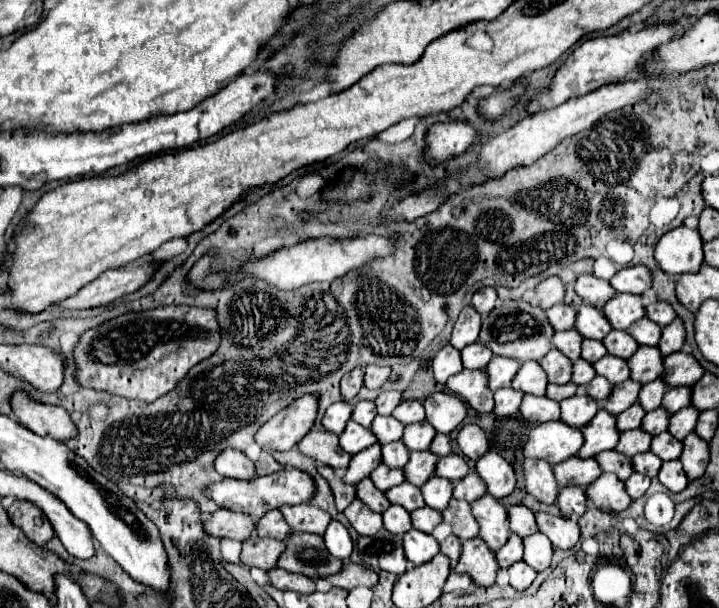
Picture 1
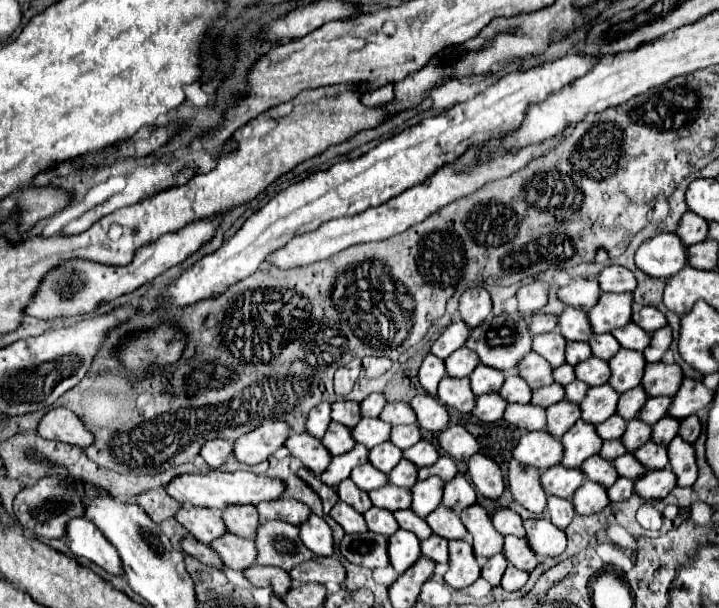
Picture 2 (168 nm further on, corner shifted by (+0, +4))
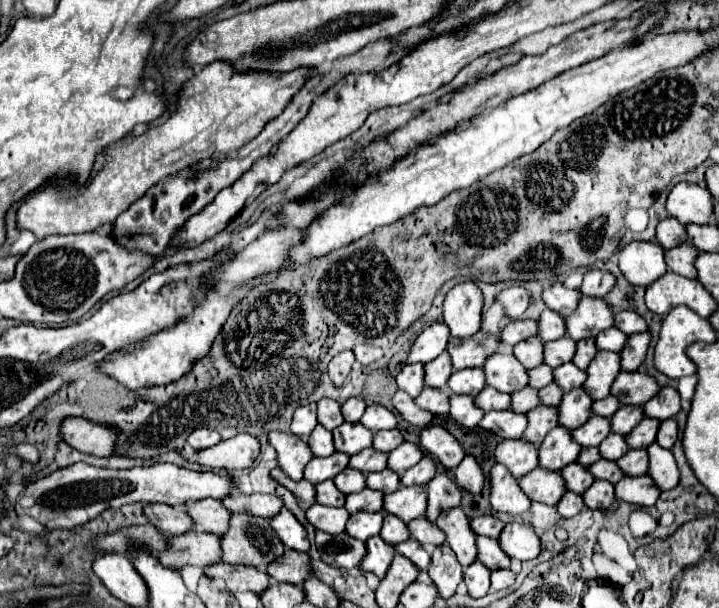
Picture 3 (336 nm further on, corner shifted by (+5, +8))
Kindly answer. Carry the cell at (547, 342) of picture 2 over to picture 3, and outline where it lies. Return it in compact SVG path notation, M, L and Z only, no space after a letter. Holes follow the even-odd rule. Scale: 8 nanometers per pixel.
M530 336L528 340L522 340L514 346L514 356L526 368L536 368L544 362L544 342L540 340L540 336Z

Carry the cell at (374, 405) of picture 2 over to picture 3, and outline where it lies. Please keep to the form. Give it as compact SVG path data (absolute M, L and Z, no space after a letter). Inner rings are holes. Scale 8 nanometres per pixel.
M362 396L348 398L348 400L342 404L342 414L344 414L344 420L346 420L346 422L360 422L364 410L366 410L366 402L364 402Z

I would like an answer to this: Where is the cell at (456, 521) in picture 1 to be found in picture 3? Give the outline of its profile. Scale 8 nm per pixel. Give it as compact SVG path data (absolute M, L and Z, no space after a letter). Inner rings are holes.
M416 518L408 524L408 528L412 532L412 538L416 538L422 546L428 546L428 544L440 546L446 540L446 534L440 528L436 528L436 524L430 522L428 518Z

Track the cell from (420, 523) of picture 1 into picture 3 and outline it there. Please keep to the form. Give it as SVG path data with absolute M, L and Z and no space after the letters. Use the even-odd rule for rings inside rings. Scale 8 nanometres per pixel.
M394 514L384 516L384 528L382 528L380 534L384 536L384 540L388 540L392 544L400 544L400 542L406 542L410 538L408 524Z

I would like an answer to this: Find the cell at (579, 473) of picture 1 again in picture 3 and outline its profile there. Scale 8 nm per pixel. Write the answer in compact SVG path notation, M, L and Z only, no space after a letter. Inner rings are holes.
M534 468L530 474L522 476L520 488L526 492L530 500L544 502L544 504L558 504L562 494L566 492L566 484L560 476L560 472Z

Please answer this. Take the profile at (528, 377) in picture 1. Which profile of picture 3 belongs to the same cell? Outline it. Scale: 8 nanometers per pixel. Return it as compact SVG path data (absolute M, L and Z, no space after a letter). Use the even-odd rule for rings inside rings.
M486 386L478 396L476 396L476 404L480 404L480 408L488 410L504 410L512 404L512 396L506 392L500 392L492 386Z

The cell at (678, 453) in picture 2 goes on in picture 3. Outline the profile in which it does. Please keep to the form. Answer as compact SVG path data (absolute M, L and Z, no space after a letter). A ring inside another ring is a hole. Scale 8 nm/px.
M654 442L652 446L648 446L648 454L650 454L648 476L652 476L654 482L658 484L658 488L662 488L662 490L674 488L680 480L680 470L678 470L678 464L676 464L672 452L662 448L658 442Z

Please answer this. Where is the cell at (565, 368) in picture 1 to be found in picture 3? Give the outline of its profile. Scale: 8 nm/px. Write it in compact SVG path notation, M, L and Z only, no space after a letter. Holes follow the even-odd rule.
M496 352L484 364L486 382L500 392L516 392L528 386L528 370L516 360L514 354Z

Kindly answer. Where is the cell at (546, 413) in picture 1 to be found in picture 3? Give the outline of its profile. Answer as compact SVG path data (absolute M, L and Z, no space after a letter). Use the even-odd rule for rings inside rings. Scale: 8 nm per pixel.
M492 410L486 412L484 420L480 422L480 428L494 432L502 438L522 438L524 430L528 426L528 418L524 412L514 410Z

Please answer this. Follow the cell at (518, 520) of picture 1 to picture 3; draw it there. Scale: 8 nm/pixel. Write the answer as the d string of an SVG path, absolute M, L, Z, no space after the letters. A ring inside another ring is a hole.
M478 516L470 524L472 524L476 534L484 534L484 536L490 536L490 538L498 538L500 532L506 526L502 520L494 518L494 516Z

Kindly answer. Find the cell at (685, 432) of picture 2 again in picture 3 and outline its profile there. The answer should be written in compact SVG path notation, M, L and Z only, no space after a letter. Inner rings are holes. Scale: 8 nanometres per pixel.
M674 418L664 420L664 422L660 424L656 442L660 442L662 448L672 448L674 442L676 442L676 438L678 438L678 422L676 422Z

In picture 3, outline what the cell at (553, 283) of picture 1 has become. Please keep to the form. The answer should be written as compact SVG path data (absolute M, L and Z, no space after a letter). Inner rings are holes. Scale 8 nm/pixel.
M510 286L510 288L502 290L496 300L500 300L504 304L504 308L506 308L506 314L512 320L516 320L528 308L528 304L530 304L530 292L524 286Z

